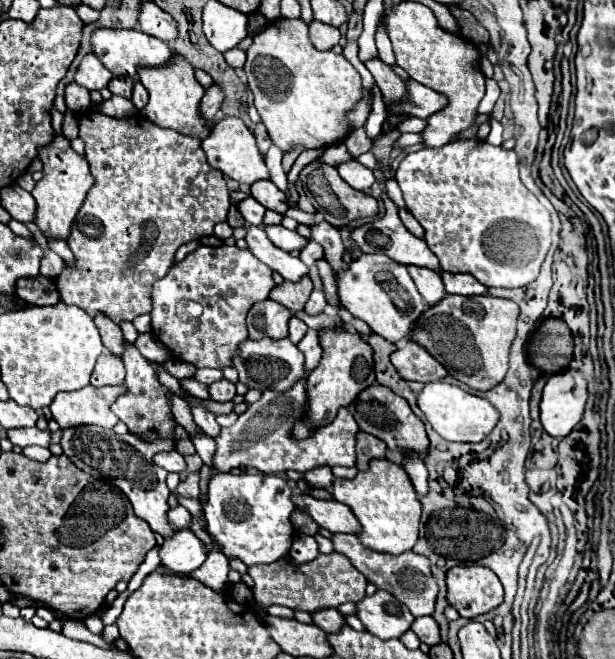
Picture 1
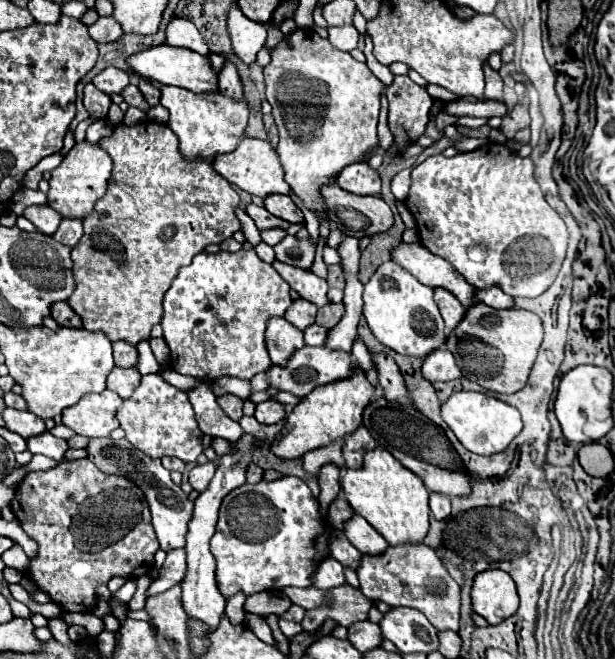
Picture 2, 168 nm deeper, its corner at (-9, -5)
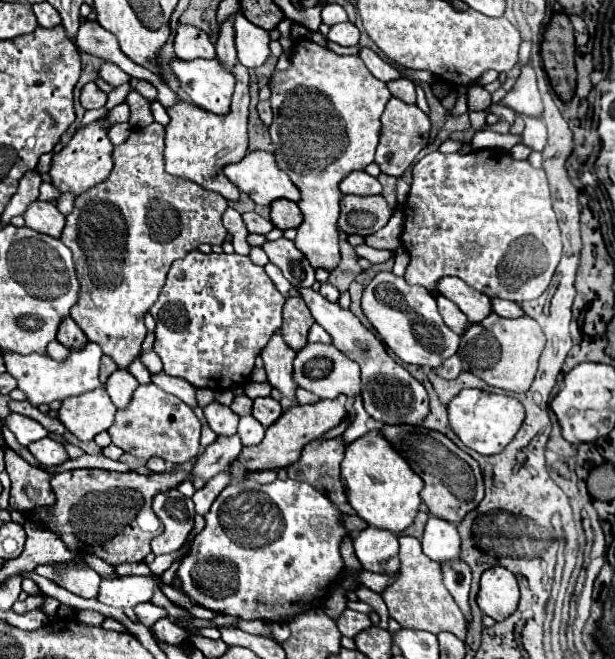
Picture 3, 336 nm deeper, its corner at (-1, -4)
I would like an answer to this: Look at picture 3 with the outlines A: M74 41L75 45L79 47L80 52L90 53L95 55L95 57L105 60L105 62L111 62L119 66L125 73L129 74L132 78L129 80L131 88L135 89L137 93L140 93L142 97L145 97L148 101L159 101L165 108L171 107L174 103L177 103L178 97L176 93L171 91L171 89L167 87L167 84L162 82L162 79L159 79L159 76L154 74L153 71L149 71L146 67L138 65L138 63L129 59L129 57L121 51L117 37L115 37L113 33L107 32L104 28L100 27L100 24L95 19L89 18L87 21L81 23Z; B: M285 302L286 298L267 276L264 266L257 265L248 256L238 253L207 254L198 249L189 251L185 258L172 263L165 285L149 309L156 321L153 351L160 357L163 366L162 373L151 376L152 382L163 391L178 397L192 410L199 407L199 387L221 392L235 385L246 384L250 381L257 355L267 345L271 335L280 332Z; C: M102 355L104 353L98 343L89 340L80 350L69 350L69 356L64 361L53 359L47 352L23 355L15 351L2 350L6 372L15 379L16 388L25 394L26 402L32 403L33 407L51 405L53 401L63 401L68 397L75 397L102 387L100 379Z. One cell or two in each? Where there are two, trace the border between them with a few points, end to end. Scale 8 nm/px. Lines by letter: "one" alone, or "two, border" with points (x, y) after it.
A: two, border (132, 78), (142, 78), (148, 81), (156, 89), (156, 100)
B: two, border (163, 372), (183, 378), (198, 387)
C: one

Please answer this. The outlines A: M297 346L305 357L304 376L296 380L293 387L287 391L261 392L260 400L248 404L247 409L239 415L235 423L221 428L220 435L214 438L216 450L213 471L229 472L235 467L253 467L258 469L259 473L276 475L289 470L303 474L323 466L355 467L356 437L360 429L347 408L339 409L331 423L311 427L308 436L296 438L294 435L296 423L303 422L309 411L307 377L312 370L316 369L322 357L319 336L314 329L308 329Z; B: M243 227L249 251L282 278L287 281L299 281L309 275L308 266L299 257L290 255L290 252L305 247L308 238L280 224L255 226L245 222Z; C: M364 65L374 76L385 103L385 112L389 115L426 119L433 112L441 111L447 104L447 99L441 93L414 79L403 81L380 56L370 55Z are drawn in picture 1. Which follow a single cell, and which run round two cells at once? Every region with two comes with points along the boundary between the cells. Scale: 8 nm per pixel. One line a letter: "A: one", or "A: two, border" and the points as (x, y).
A: one
B: two, border (263, 226), (265, 234), (278, 247), (289, 252)
C: two, border (404, 81), (404, 94), (398, 99), (391, 100), (385, 104)

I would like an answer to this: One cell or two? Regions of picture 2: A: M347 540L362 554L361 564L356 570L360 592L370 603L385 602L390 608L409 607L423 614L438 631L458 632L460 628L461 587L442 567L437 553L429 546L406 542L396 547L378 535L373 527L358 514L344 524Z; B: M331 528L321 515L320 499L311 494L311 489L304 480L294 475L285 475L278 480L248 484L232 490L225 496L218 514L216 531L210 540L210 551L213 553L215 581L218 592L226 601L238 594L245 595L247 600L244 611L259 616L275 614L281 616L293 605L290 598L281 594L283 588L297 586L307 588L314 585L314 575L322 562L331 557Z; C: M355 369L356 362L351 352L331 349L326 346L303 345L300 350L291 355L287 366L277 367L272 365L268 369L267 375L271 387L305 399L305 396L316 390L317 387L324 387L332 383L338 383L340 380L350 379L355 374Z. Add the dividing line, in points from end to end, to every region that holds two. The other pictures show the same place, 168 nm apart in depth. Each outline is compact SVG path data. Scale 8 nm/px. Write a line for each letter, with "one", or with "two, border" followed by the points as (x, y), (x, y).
A: two, border (390, 546), (379, 555), (362, 555)
B: two, border (278, 592), (276, 590), (265, 590), (252, 593), (247, 597)
C: one

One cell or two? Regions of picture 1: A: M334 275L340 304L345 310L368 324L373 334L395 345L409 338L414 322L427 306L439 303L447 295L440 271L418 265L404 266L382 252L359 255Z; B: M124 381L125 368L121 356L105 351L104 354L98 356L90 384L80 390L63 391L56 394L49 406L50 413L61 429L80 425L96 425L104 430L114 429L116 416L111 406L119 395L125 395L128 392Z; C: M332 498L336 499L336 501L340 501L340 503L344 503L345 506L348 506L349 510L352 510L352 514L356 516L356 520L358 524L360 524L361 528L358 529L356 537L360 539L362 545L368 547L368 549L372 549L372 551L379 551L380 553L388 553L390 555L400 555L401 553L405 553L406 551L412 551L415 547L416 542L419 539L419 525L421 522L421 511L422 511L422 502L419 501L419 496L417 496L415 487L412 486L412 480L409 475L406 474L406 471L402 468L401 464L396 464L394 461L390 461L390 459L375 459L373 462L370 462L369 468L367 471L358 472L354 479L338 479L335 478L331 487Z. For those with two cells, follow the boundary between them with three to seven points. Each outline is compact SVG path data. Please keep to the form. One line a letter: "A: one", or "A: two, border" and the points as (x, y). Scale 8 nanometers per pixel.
A: two, border (407, 266), (407, 273), (426, 306)
B: two, border (90, 384), (94, 386), (123, 384)
C: one

